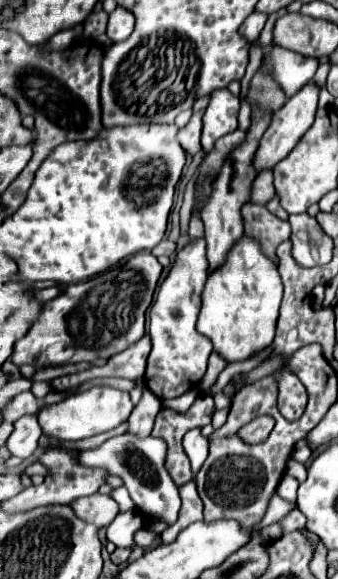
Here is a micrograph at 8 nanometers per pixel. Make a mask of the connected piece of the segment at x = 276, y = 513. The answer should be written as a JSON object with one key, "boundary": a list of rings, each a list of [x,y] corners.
{"boundary":[[[275,492],[275,494],[271,496],[271,500],[269,500],[269,508],[267,508],[267,514],[263,516],[263,520],[261,520],[261,524],[259,524],[259,530],[265,528],[267,524],[273,524],[273,522],[283,520],[283,518],[293,510],[293,508],[295,508],[293,502],[283,500],[283,498]]]}

